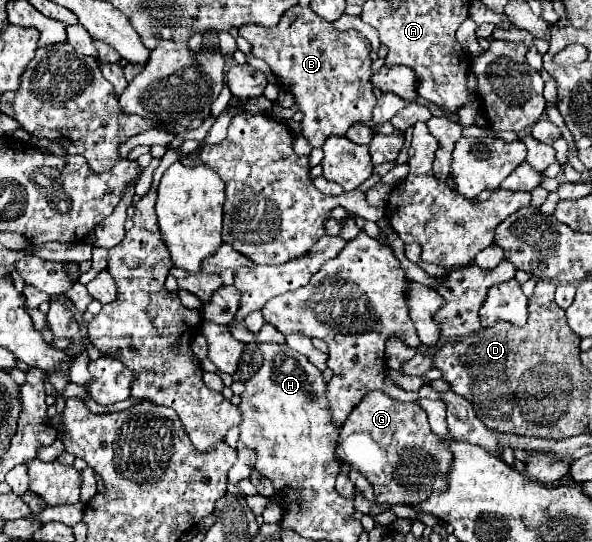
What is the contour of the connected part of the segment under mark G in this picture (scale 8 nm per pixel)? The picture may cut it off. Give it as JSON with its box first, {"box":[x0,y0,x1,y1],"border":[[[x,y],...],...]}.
{"box":[337,391,451,505],"border":[[[373,391],[369,393],[361,405],[357,405],[345,425],[341,425],[341,433],[337,437],[337,459],[343,463],[349,463],[353,469],[357,469],[373,487],[375,497],[379,503],[403,503],[403,505],[415,505],[425,501],[433,491],[445,489],[445,473],[451,465],[451,453],[441,443],[443,439],[437,437],[427,421],[427,413],[417,403],[399,403],[385,393]]]}

